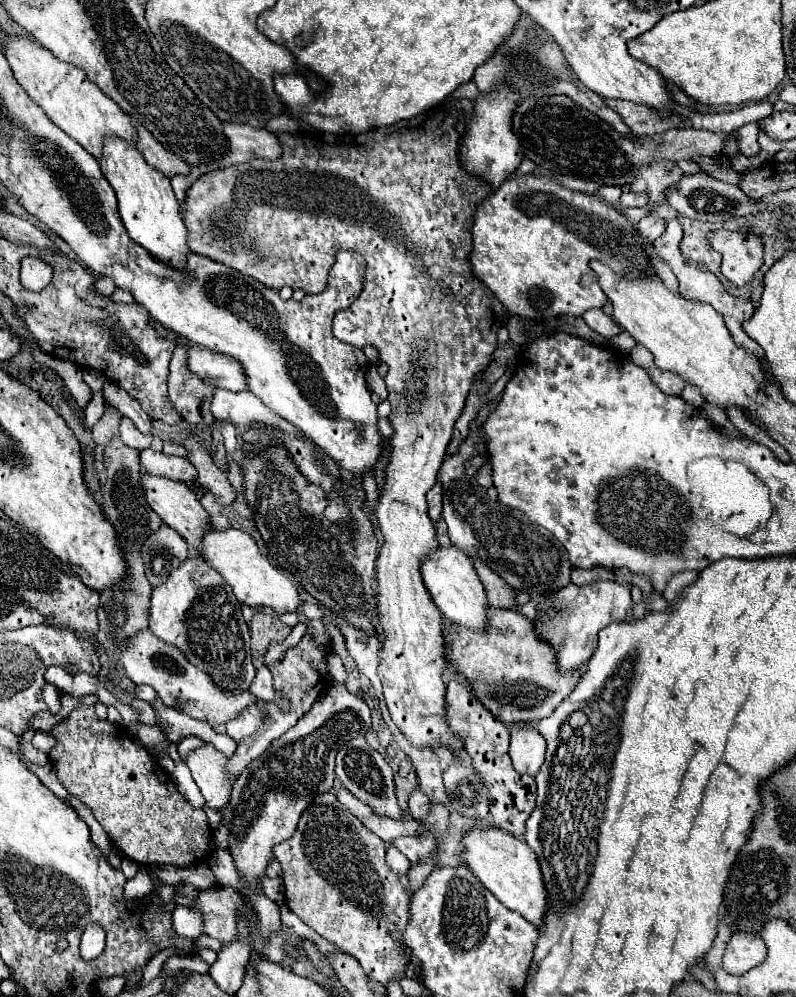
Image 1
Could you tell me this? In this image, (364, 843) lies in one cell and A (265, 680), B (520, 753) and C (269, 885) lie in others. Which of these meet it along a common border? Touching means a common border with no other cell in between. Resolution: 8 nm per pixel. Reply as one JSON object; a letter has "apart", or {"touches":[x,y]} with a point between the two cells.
{"A":"apart","B":"apart","C":{"touches":[284,890]}}

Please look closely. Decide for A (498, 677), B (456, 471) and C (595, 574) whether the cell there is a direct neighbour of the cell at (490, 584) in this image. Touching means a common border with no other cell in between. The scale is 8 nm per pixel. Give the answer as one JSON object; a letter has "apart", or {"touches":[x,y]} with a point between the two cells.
{"A":{"touches":[502,608]},"B":{"touches":[495,573]},"C":"apart"}

